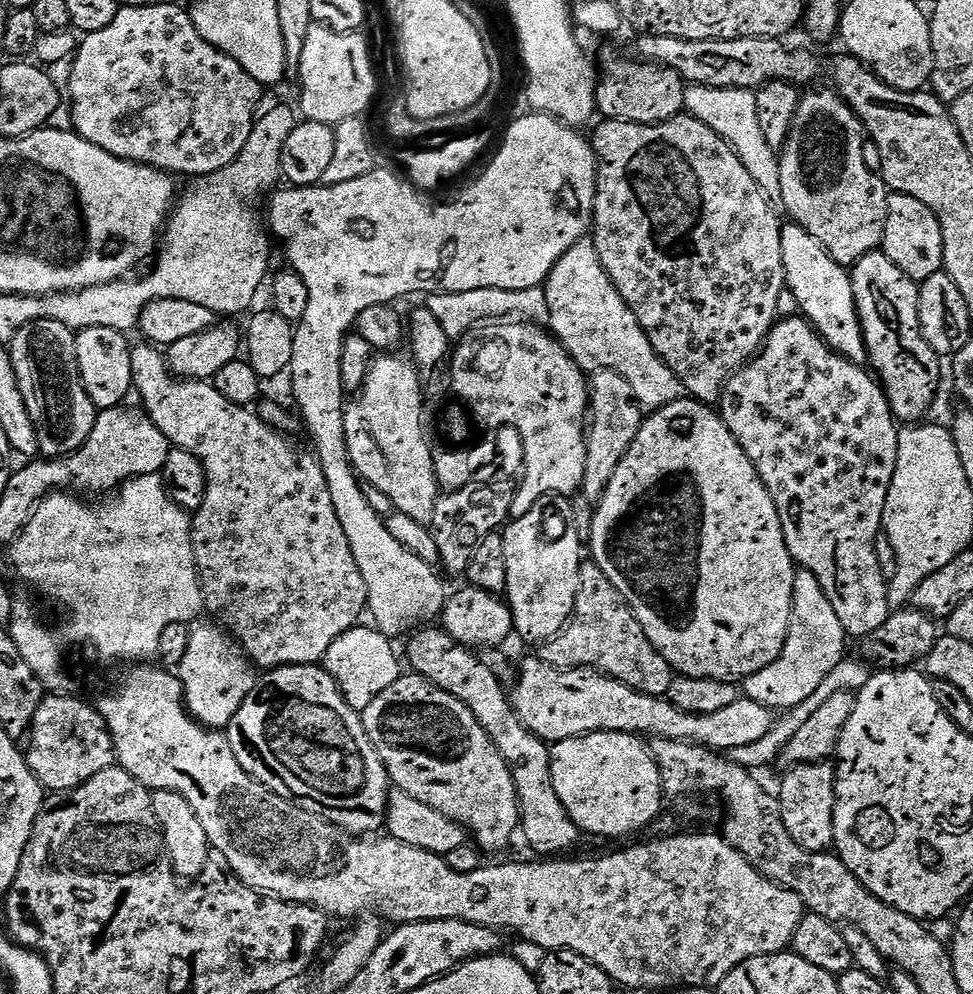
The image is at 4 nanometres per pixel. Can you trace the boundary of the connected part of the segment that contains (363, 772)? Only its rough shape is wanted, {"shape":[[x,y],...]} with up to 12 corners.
{"shape":[[323,667],[265,671],[234,758],[353,834],[385,827],[388,771]]}

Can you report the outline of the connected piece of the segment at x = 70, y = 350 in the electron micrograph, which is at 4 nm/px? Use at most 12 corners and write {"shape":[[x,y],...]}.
{"shape":[[36,320],[10,351],[40,456],[78,451],[98,409],[76,332]]}

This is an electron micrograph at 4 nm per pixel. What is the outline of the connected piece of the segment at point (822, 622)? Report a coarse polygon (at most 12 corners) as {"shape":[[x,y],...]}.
{"shape":[[797,571],[782,654],[743,695],[798,706],[846,658],[829,589]]}

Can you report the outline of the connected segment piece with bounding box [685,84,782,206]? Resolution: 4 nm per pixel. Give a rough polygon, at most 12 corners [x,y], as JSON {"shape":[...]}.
{"shape":[[689,87],[685,107],[742,158],[782,205],[777,149],[758,124],[756,92]]}

